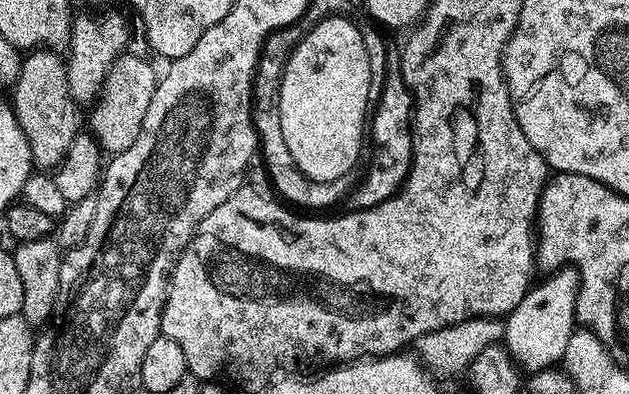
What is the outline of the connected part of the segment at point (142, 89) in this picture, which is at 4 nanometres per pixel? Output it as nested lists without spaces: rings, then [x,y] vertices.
[[[123,53],[115,59],[106,74],[101,90],[96,95],[94,108],[90,111],[89,134],[98,140],[103,152],[117,153],[128,149],[136,137],[140,137],[140,129],[144,125],[144,113],[148,113],[148,105],[152,101],[152,93],[156,89],[160,75],[146,59],[138,55]]]

